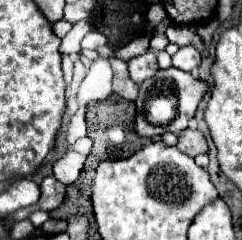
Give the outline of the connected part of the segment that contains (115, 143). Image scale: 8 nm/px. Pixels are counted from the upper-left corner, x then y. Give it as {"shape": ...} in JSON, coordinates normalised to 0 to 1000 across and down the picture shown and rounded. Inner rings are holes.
{"shape":[[[459,396],[426,421],[376,421],[360,438],[360,546],[384,579],[376,638],[417,638],[417,663],[517,663],[607,604],[624,579],[591,579],[558,554],[558,429],[492,396]]]}

